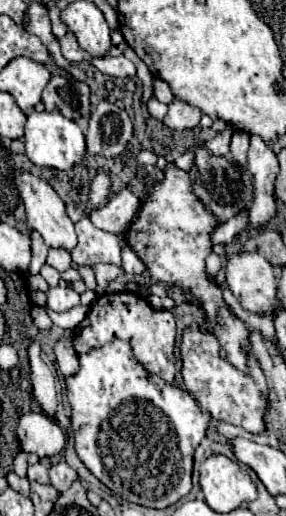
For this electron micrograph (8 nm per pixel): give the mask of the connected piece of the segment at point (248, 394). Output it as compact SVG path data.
M194 327L182 333L182 377L188 393L216 421L244 427L250 433L260 433L264 429L262 415L266 409L268 387L256 357L248 359L248 367L250 367L250 375L234 369L228 361L224 361L220 357L218 339L212 337L208 331Z

